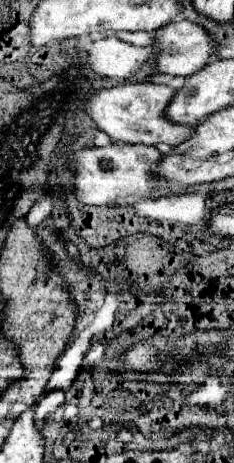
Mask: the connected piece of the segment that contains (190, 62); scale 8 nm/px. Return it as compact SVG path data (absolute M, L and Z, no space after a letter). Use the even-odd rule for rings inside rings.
M175 19L171 25L165 25L157 31L157 59L155 59L155 71L157 73L167 73L167 75L193 75L199 69L203 69L211 59L213 59L213 45L209 33L187 21L187 19Z

